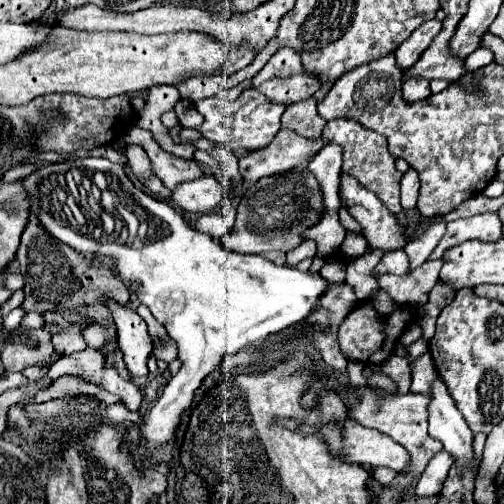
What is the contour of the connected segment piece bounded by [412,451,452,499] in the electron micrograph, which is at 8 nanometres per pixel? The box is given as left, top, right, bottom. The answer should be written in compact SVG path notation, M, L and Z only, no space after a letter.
M440 451L440 455L436 455L436 459L432 459L432 463L428 463L424 473L416 481L412 495L420 497L420 499L436 497L440 493L440 487L444 485L444 479L446 479L450 467L452 467L452 457L446 451Z

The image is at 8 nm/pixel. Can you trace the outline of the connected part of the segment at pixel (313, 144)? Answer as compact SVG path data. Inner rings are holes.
M280 129L268 147L240 159L240 173L246 181L256 183L262 177L286 173L304 165L324 145L328 145L328 141L322 135L312 141L296 135L294 131Z

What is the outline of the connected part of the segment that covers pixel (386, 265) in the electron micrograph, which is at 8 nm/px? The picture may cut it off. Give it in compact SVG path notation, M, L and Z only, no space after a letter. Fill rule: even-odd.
M402 249L390 251L382 257L382 261L376 265L374 273L394 273L394 275L404 275L410 269L410 259Z

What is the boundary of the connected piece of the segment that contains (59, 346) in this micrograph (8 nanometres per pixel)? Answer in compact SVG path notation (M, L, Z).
M76 323L68 333L64 333L64 335L54 335L54 337L52 337L54 351L60 353L60 355L70 355L70 353L74 353L74 351L82 351L82 349L86 347L86 343L84 343L84 339L80 337L80 329L82 329L82 325Z

